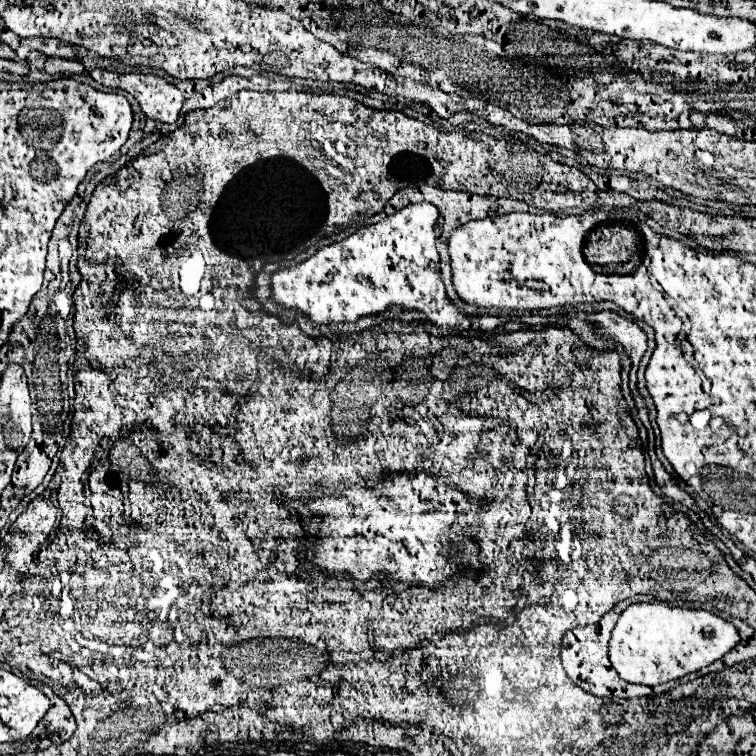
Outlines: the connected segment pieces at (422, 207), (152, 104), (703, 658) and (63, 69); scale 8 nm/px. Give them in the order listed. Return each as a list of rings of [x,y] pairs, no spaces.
[[[420,202],[398,210],[396,214],[384,218],[378,224],[362,226],[354,234],[346,236],[344,240],[322,246],[316,254],[312,254],[308,260],[300,262],[298,266],[290,266],[290,268],[282,266],[278,272],[274,272],[270,276],[270,302],[276,302],[284,310],[294,310],[306,316],[312,328],[322,328],[334,322],[354,324],[364,316],[382,316],[392,308],[400,308],[404,312],[422,312],[438,328],[458,330],[462,326],[464,330],[468,330],[474,324],[474,318],[460,316],[460,312],[450,304],[438,274],[440,258],[434,246],[436,220],[438,220],[438,208],[428,202]]]
[[[90,70],[90,76],[104,86],[110,88],[120,88],[128,94],[132,94],[142,112],[156,120],[156,122],[164,122],[164,124],[174,124],[180,116],[182,110],[182,92],[172,86],[170,82],[166,82],[164,78],[158,78],[154,74],[140,74],[140,72],[132,72],[132,74],[116,74],[116,72],[108,72],[108,70]]]
[[[664,602],[632,604],[620,614],[618,624],[612,630],[610,662],[622,680],[658,686],[712,664],[736,644],[736,628],[706,610],[678,608]]]
[[[48,58],[46,60],[46,72],[56,76],[72,76],[72,74],[82,74],[84,66],[80,62],[72,62],[72,60],[64,60],[64,58]]]

